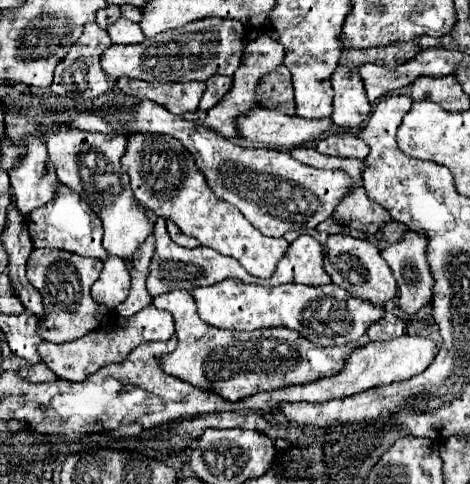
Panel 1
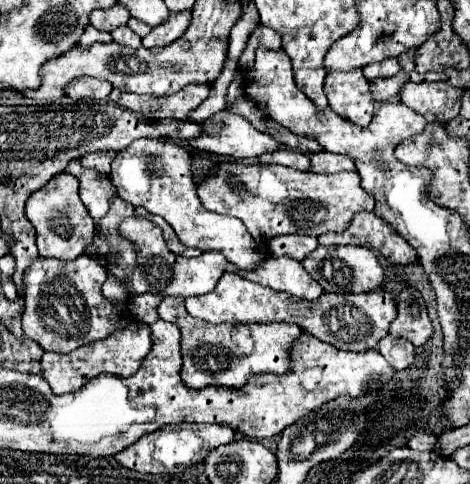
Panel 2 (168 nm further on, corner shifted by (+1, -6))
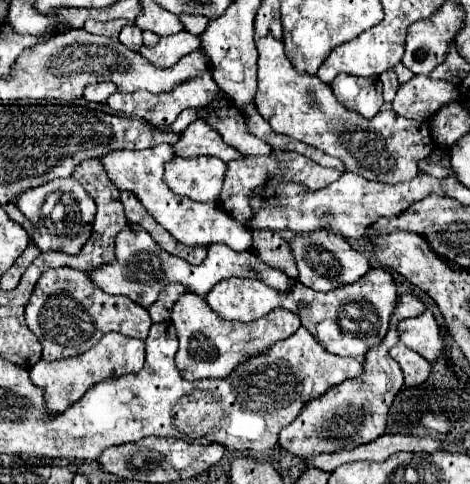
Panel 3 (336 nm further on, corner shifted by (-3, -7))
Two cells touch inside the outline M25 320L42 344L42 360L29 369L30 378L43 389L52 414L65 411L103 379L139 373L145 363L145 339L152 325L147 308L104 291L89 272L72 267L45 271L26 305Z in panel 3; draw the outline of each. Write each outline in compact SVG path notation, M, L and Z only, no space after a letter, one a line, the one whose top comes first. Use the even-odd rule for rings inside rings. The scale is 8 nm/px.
M72 267L48 269L41 275L26 305L25 320L28 329L42 344L43 361L86 353L111 332L145 340L152 325L147 308L128 297L104 291L89 272Z
M111 332L104 335L92 349L78 356L43 361L29 369L32 382L44 391L46 407L52 414L65 411L75 401L79 401L86 391L103 379L139 373L145 363L145 340Z

